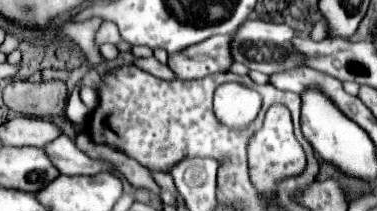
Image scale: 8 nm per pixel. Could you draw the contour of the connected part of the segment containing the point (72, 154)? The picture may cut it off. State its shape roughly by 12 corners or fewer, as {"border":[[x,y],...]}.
{"border":[[67,136],[51,140],[47,152],[65,176],[115,172],[89,158]]}

